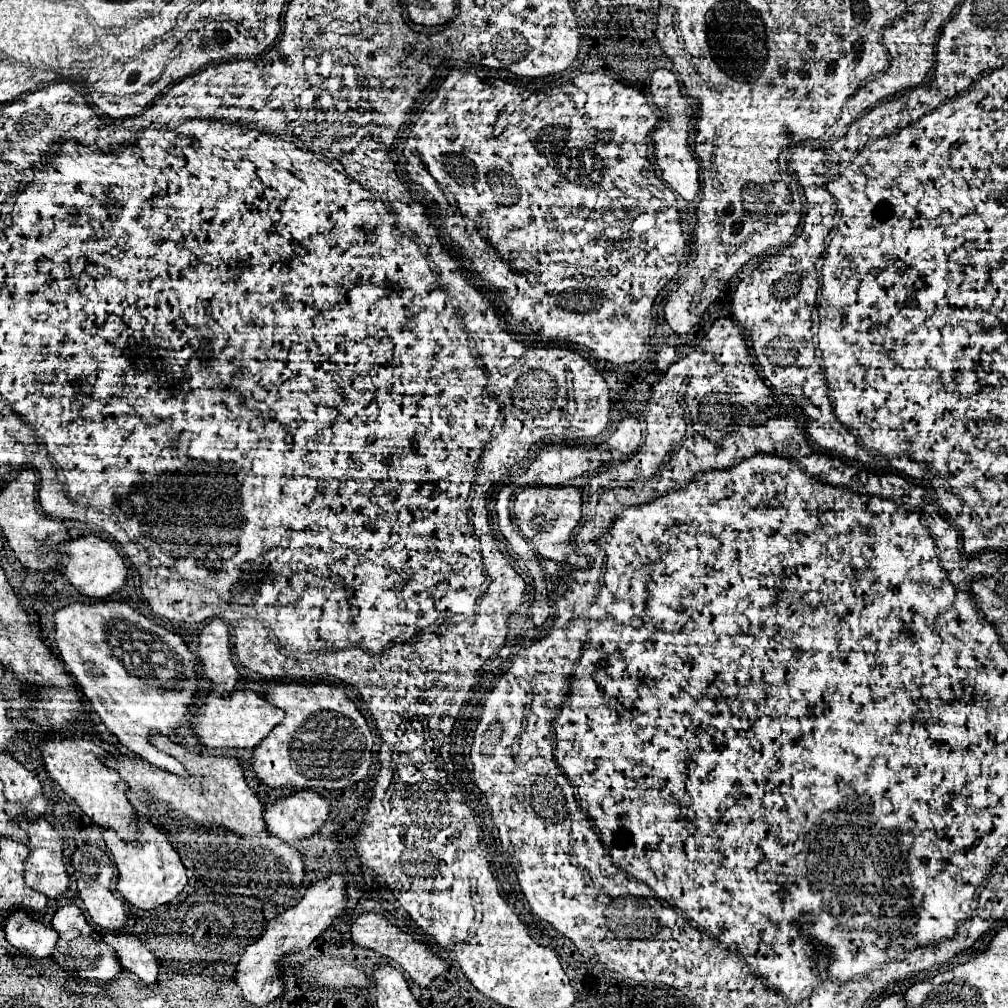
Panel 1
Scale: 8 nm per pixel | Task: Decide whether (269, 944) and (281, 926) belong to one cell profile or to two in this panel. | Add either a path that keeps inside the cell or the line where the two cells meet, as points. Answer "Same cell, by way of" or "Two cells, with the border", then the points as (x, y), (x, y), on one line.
Same cell, by way of (274, 934)

